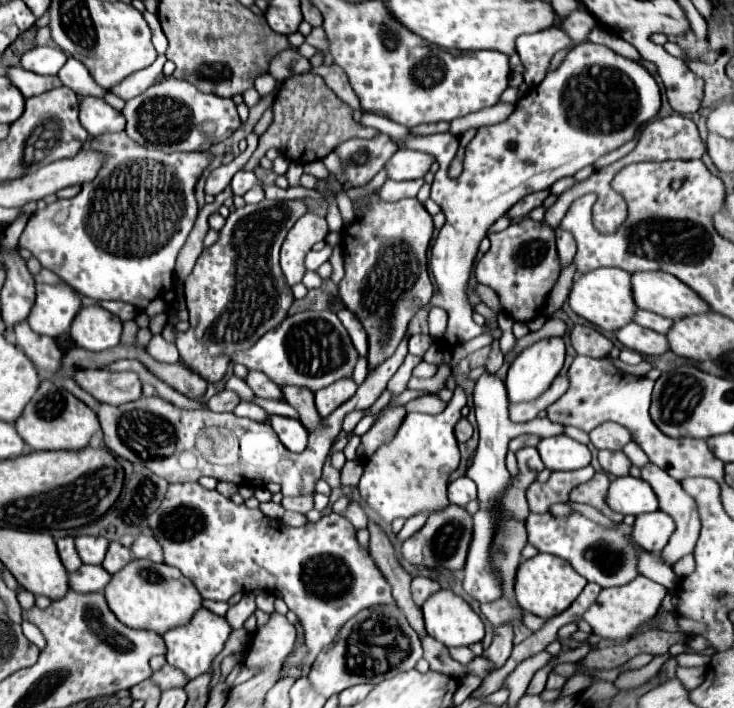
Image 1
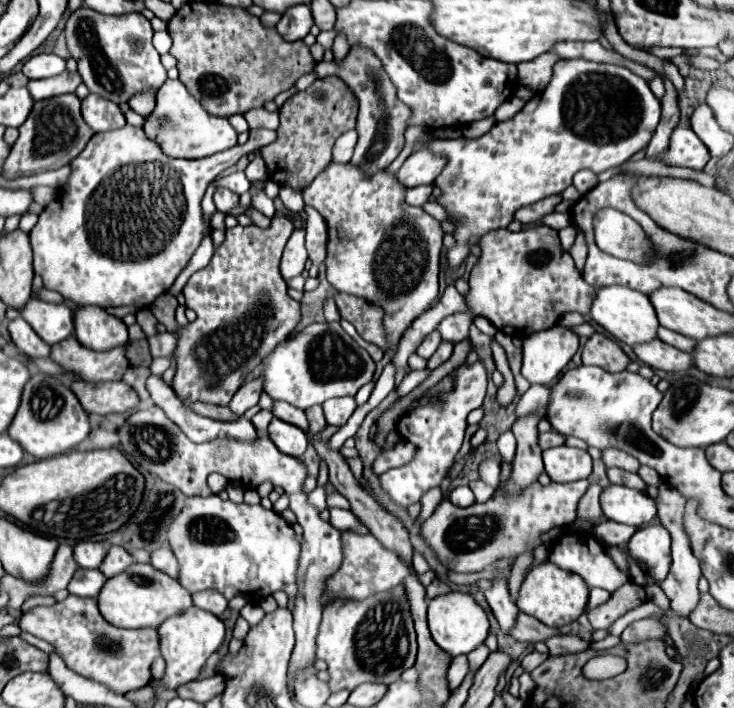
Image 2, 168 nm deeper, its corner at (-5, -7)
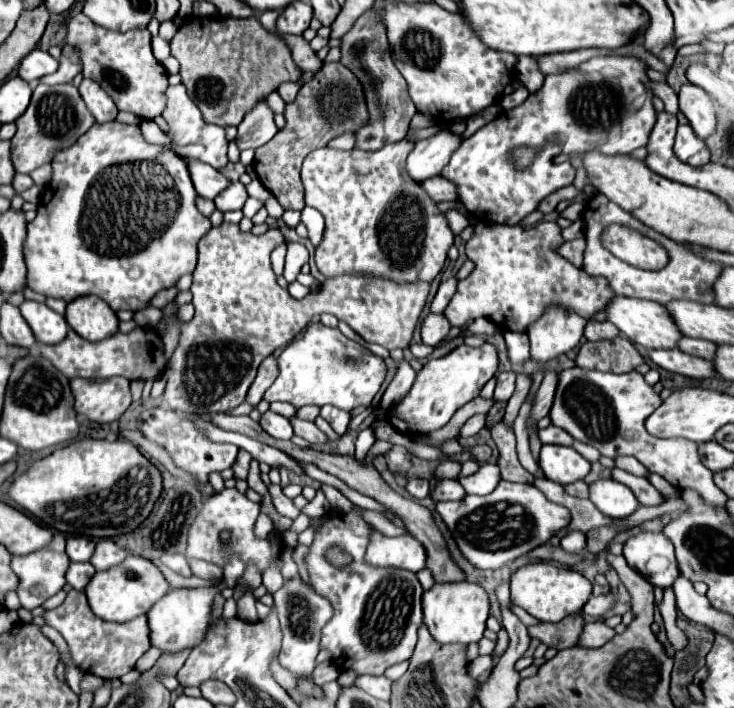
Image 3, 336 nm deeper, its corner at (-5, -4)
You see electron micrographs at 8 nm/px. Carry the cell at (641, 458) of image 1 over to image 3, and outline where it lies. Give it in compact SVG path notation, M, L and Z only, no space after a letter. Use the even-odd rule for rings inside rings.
M654 472L648 474L648 480L650 480L650 482L652 482L664 496L670 496L670 494L676 494L676 492L678 492L672 484L668 484L662 476L658 476L658 474L654 474Z

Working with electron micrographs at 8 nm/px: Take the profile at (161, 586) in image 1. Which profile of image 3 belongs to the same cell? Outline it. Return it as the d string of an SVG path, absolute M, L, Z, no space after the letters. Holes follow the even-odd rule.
M128 556L128 560L116 568L96 572L84 594L88 596L88 604L98 618L104 618L108 622L128 622L140 614L146 614L148 608L152 608L160 596L166 596L168 590L172 590L172 586L150 560L142 556Z

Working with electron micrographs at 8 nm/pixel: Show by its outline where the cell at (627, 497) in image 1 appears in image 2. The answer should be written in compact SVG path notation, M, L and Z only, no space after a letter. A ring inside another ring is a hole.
M622 485L602 489L600 505L610 521L642 527L656 517L656 503L642 491L632 491Z

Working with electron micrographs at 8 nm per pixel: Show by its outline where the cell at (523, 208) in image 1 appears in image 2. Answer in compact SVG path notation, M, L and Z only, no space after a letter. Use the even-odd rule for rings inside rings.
M552 195L552 197L540 199L538 203L532 203L532 205L524 207L524 209L520 209L520 211L516 213L516 219L518 219L520 223L524 223L524 225L536 223L536 221L540 221L542 217L546 217L548 213L552 213L554 207L556 207L560 201L562 201L562 195Z

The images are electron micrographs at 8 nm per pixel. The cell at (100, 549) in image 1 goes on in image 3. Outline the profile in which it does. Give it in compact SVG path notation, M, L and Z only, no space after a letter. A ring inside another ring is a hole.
M70 536L70 538L66 540L66 554L68 554L68 558L70 558L72 562L88 562L88 560L92 558L94 546L96 546L94 540Z

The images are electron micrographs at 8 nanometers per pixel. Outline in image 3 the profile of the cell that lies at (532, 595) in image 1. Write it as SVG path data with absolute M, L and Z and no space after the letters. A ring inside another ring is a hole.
M534 562L522 566L510 578L510 598L514 604L522 606L528 614L540 622L560 622L570 614L582 610L582 606L592 596L592 582L586 580L580 572L560 566L554 562Z

